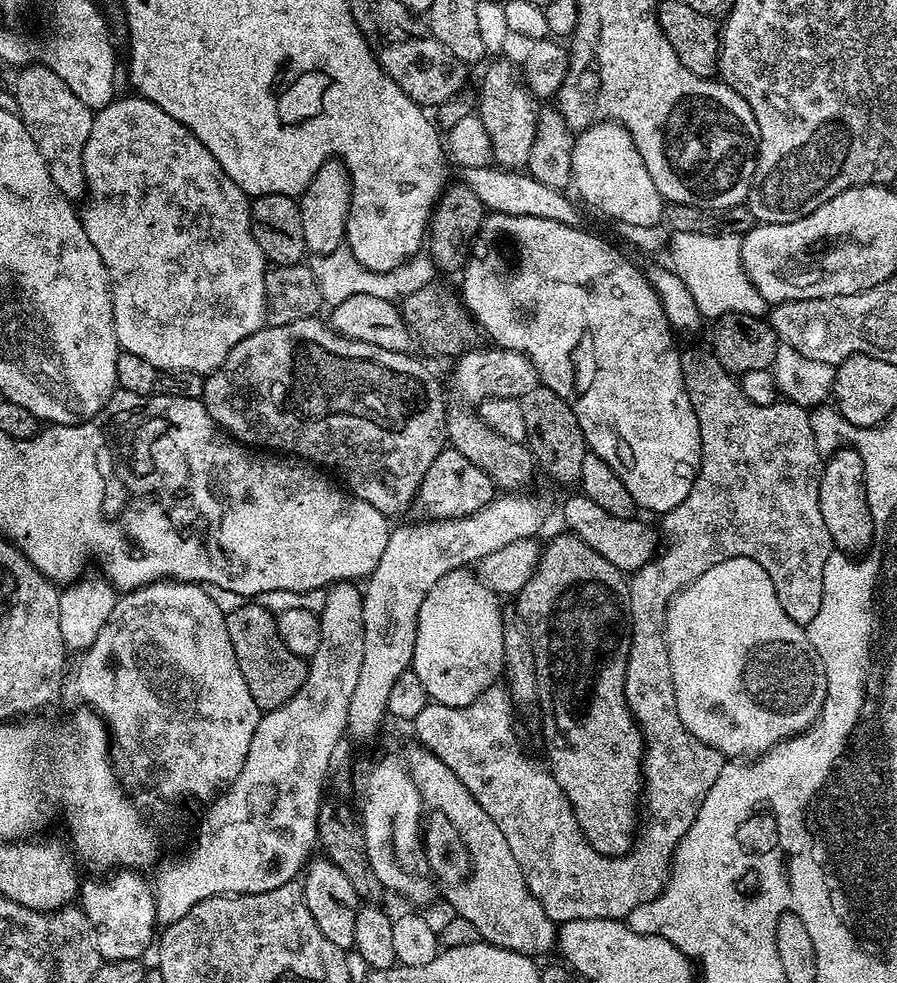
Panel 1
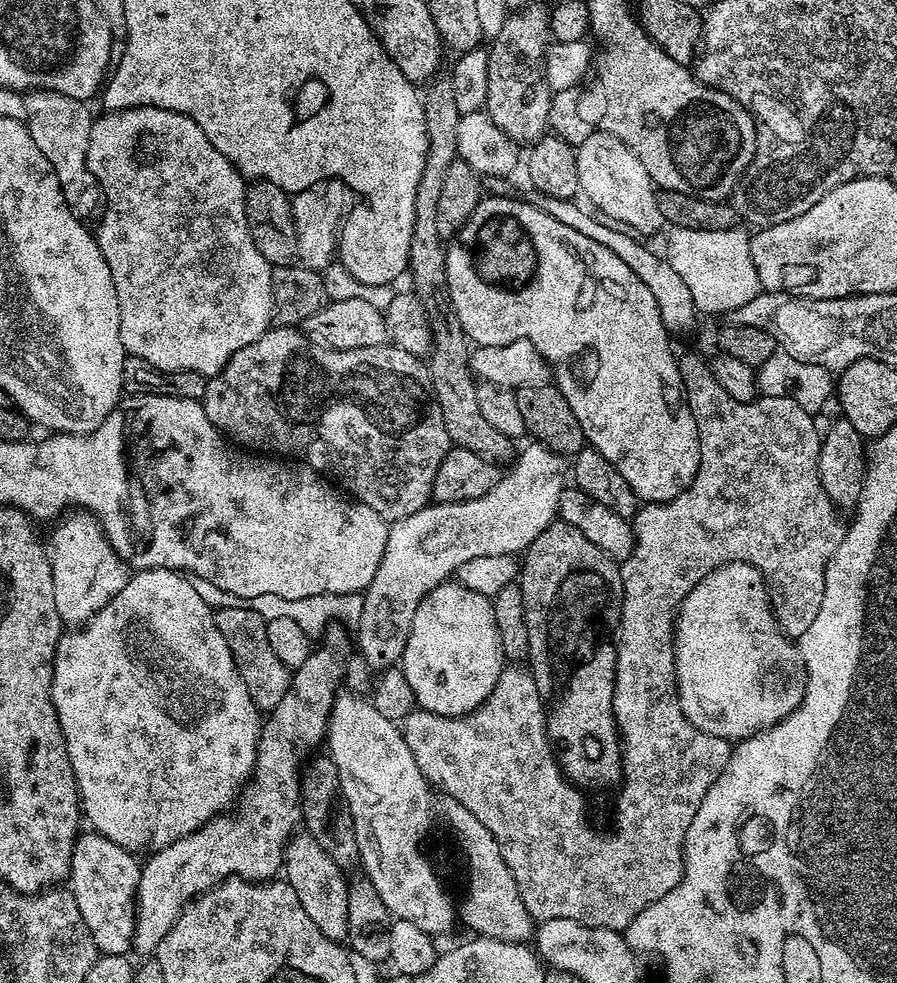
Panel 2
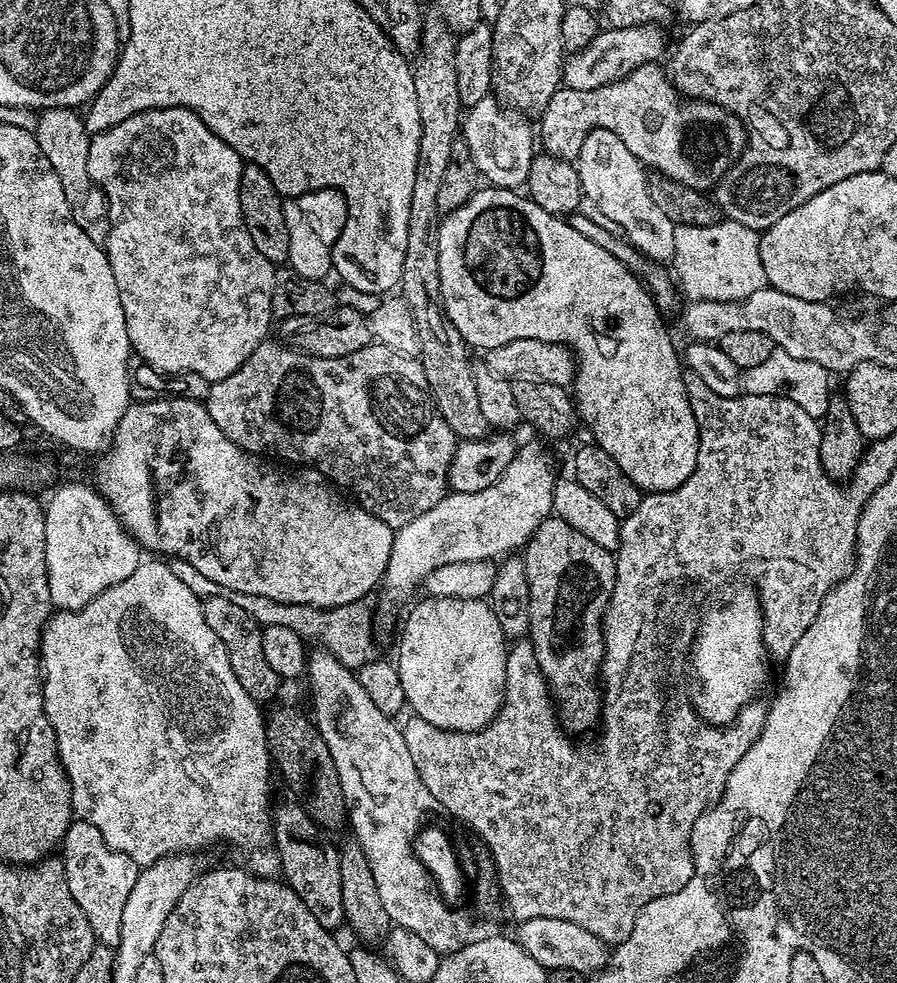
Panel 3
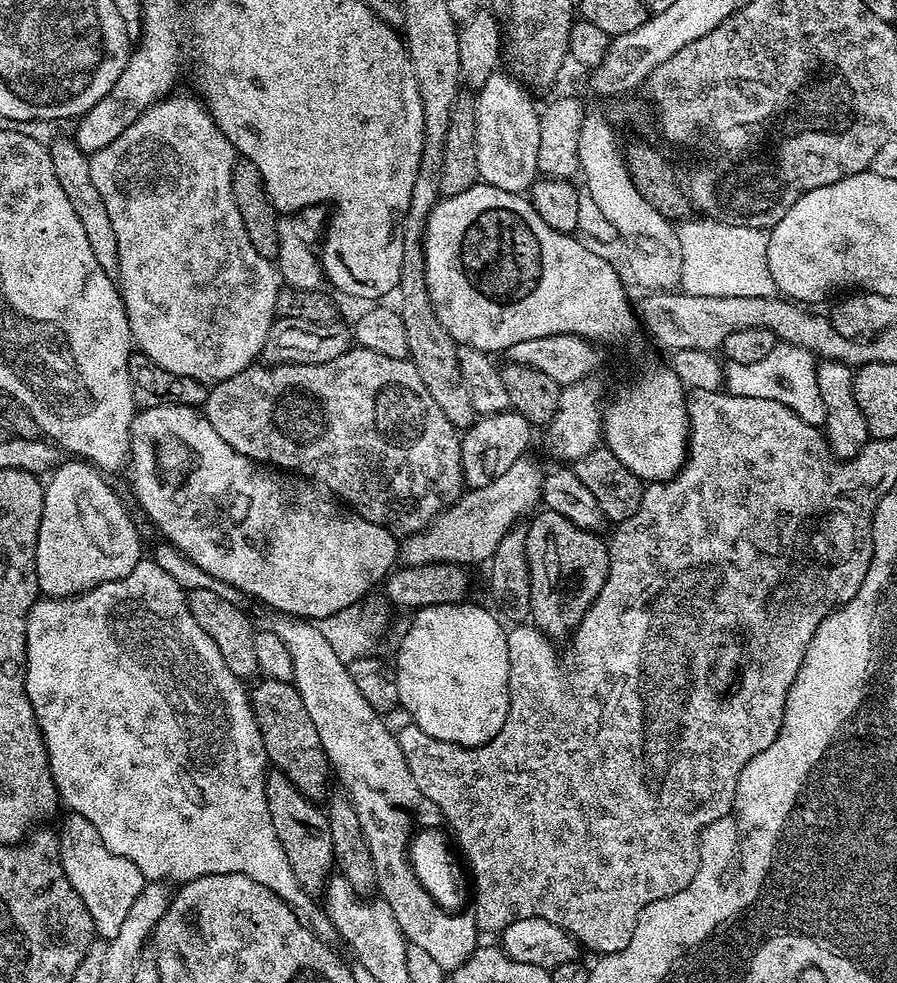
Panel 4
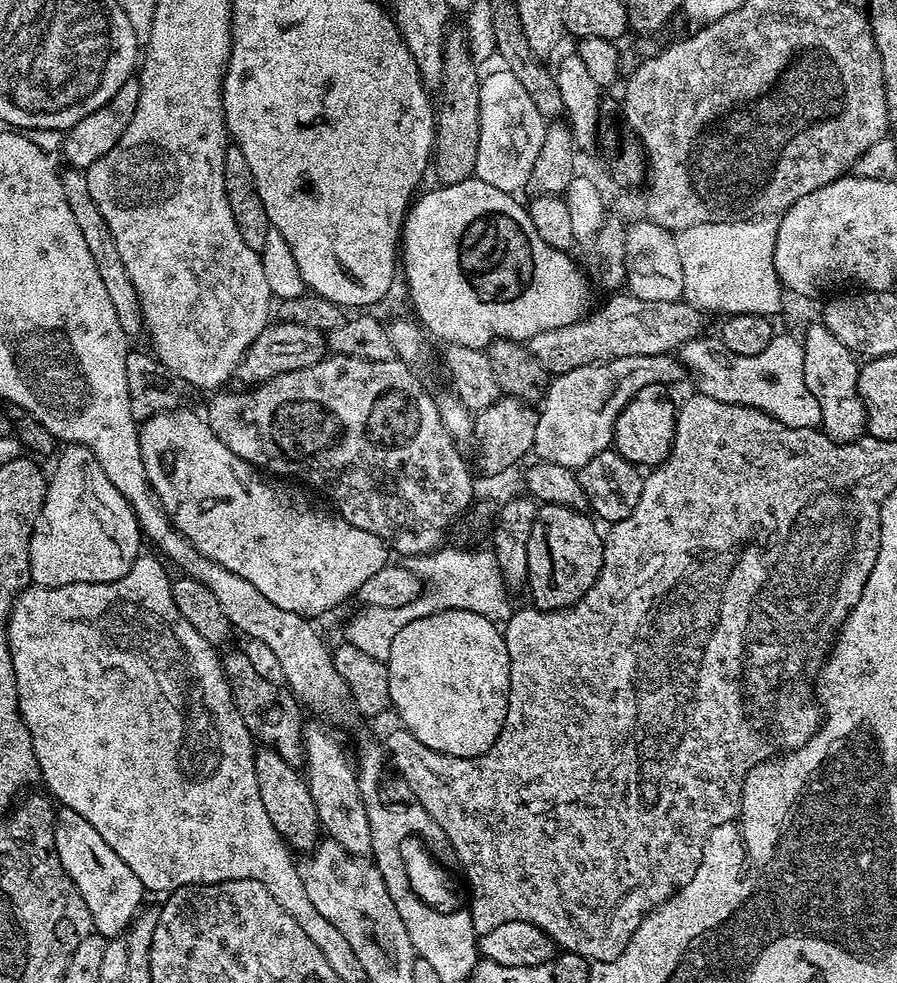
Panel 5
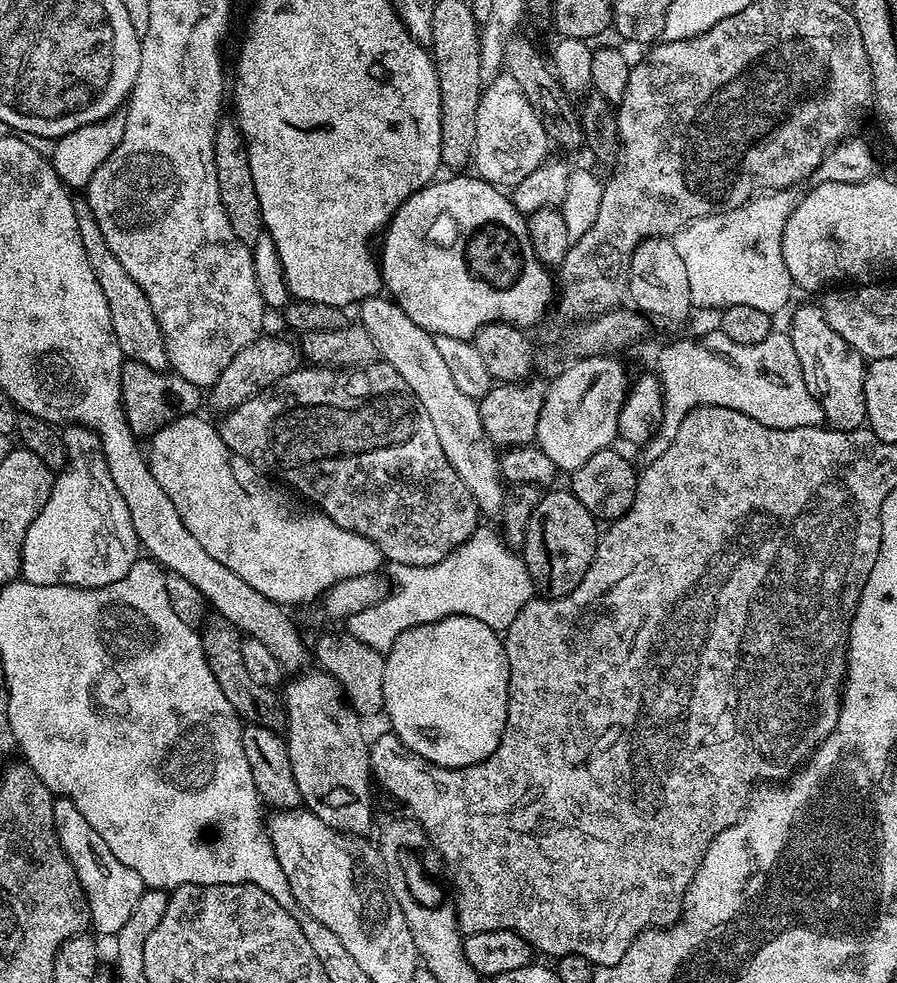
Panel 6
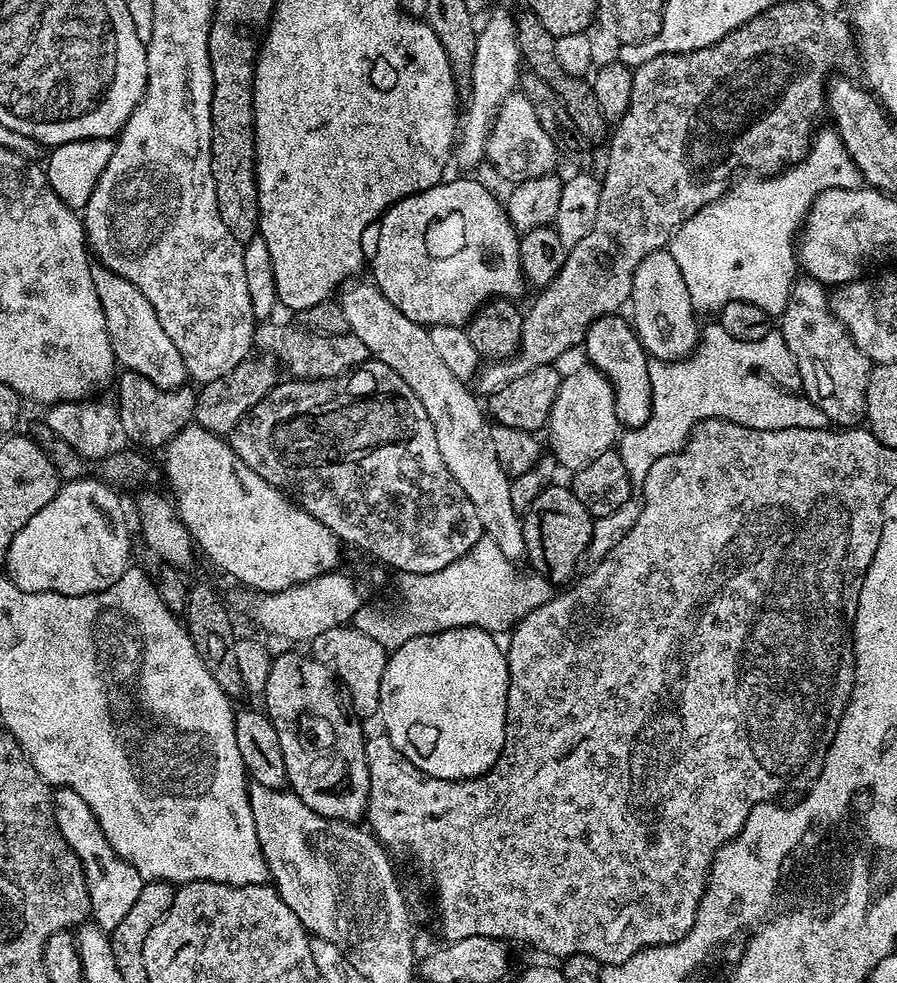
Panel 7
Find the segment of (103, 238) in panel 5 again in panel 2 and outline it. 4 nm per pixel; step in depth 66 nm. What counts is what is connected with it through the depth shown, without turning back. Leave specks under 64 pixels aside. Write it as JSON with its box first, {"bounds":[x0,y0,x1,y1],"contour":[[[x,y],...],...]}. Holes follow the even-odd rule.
{"bounds":[22,90,102,218],"contour":[[[33,90],[23,100],[22,119],[30,130],[30,138],[34,138],[38,150],[46,154],[46,162],[50,162],[54,174],[58,174],[58,186],[62,186],[62,194],[70,210],[78,218],[88,218],[92,207],[98,204],[102,196],[100,184],[94,174],[90,174],[86,162],[94,112],[88,109],[89,105],[85,101],[47,90]]]}

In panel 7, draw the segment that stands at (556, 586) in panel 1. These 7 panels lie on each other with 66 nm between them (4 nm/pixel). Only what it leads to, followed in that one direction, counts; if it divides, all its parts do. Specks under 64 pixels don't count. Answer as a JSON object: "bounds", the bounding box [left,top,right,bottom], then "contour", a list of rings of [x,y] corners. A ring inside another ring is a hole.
{"bounds":[523,486,594,585],"contour":[[[550,486],[534,498],[534,502],[523,513],[524,541],[526,542],[527,563],[532,563],[531,571],[537,576],[544,576],[553,585],[567,585],[577,575],[576,567],[580,559],[585,559],[592,541],[594,518],[578,502],[571,487],[556,488]],[[576,572],[576,573],[575,573]],[[573,575],[573,576],[572,576]],[[572,576],[572,577],[571,577]],[[569,579],[569,580],[568,580]],[[568,580],[568,581],[567,581]]]}

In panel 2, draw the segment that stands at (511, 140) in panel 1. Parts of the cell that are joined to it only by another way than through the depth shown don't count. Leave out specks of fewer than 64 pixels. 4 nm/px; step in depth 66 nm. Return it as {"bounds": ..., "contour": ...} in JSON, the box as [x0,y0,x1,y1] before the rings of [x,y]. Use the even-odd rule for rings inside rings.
{"bounds":[486,3,554,146],"contour":[[[525,3],[524,7],[509,11],[505,18],[502,30],[498,36],[490,40],[486,51],[488,53],[486,111],[488,117],[498,126],[498,130],[512,139],[517,145],[531,146],[549,131],[548,119],[550,118],[550,106],[554,95],[548,86],[546,72],[542,65],[548,55],[550,43],[550,31],[548,28],[549,5]]]}

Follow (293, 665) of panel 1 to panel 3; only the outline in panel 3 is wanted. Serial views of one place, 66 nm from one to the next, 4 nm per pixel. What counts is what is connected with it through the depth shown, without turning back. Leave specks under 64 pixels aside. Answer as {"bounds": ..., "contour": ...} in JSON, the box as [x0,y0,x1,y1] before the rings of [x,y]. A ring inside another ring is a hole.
{"bounds":[202,594,282,702],"contour":[[[222,594],[208,596],[202,600],[202,603],[206,623],[210,625],[210,630],[214,630],[214,634],[218,634],[218,638],[222,638],[230,654],[230,667],[234,669],[238,682],[242,682],[242,690],[246,690],[246,694],[250,694],[250,698],[257,702],[270,699],[282,687],[282,681],[278,674],[274,674],[274,670],[270,670],[270,662],[266,662],[266,654],[262,654],[261,626],[246,610],[228,601]]]}

